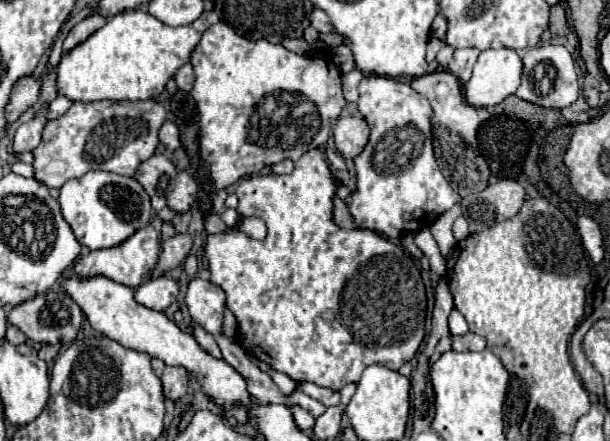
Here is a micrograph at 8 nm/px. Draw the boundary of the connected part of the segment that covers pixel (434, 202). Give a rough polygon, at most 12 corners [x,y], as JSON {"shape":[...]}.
{"shape":[[363,77],[371,127],[345,199],[389,239],[431,227],[461,197],[439,171],[431,105]]}

